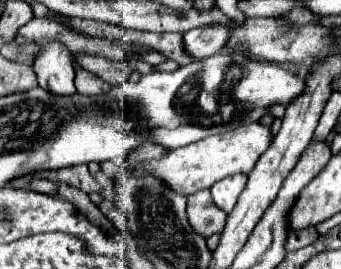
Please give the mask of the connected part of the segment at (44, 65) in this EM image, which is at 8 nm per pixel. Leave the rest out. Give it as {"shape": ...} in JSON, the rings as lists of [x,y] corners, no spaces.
{"shape":[[[45,43],[41,47],[45,47],[45,51],[41,53],[41,59],[33,63],[39,87],[53,95],[77,93],[73,85],[75,71],[71,67],[71,53],[61,47],[61,43]]]}

